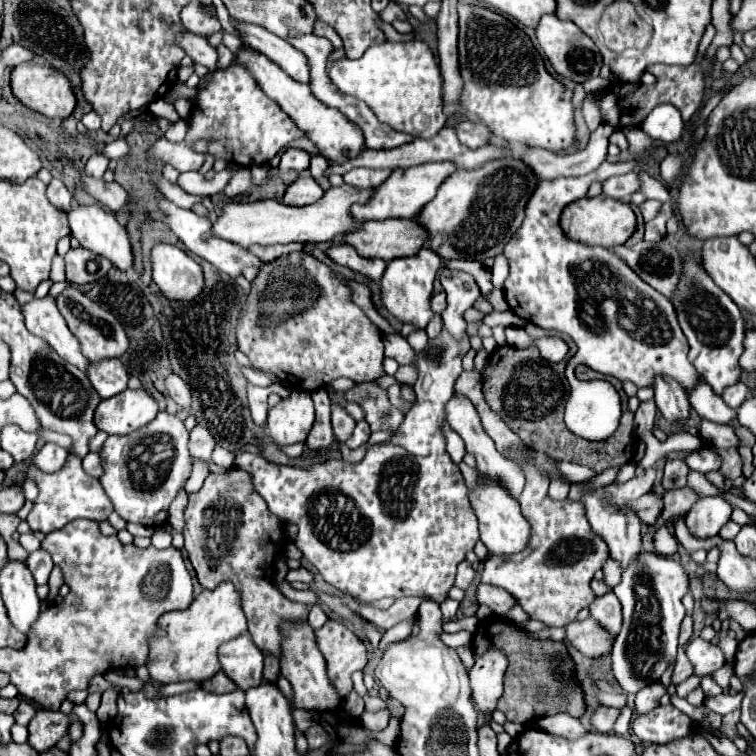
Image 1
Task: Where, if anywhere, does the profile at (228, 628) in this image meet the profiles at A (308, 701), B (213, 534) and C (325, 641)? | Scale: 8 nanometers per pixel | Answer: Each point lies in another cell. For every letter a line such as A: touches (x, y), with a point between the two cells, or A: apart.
A: apart
B: touches (240, 595)
C: apart

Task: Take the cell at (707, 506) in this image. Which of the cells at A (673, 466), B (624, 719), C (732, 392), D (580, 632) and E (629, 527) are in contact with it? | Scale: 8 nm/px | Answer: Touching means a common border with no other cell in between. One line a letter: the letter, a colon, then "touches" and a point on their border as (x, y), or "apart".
A: apart
B: apart
C: apart
D: apart
E: apart

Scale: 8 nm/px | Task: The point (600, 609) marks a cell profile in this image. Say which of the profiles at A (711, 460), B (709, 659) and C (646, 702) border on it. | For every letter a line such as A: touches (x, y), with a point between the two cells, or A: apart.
A: apart
B: apart
C: apart

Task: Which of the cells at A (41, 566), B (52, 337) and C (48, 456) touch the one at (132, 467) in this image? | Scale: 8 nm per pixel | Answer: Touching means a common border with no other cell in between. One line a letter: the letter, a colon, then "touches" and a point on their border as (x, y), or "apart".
A: apart
B: apart
C: apart

